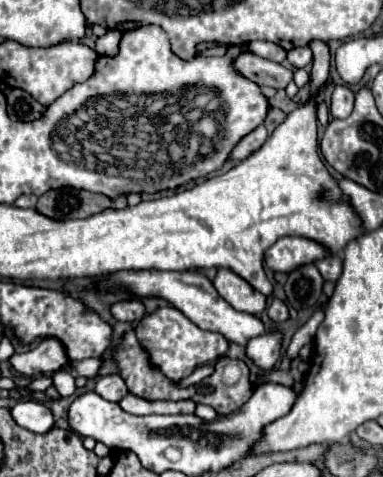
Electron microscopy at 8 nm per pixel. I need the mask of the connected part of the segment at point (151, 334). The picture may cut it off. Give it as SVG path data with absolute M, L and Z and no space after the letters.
M158 307L154 313L146 315L134 331L142 349L148 353L148 363L160 369L172 381L180 381L182 377L188 377L196 367L216 361L228 351L230 345L230 341L222 333L204 331L196 327L176 307Z

